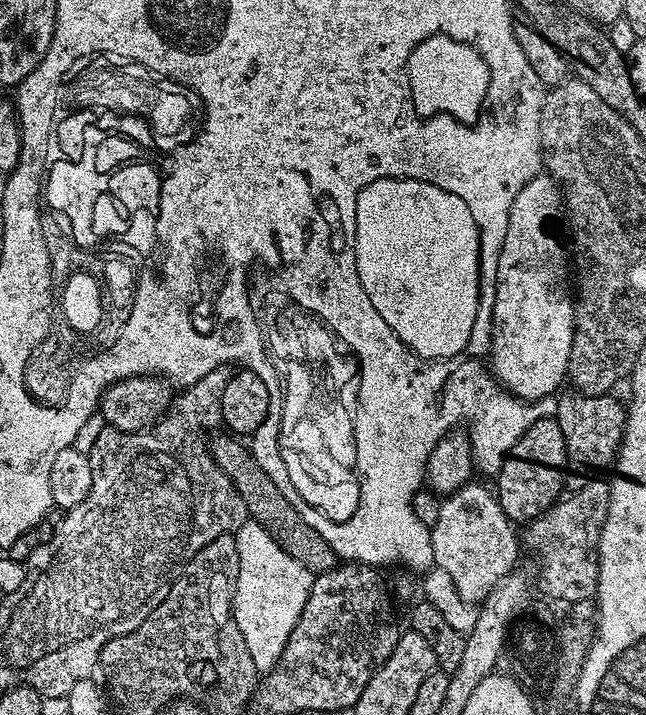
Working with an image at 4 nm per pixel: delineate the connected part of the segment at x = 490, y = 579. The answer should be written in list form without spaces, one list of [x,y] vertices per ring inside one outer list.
[[[477,482],[443,497],[438,522],[430,530],[435,567],[446,570],[466,602],[479,605],[517,567],[516,555],[522,552],[518,536],[512,533],[513,521],[502,510],[499,500]]]

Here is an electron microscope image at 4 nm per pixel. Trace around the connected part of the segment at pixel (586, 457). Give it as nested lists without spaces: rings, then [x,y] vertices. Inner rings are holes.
[[[568,390],[557,402],[554,419],[562,426],[562,438],[566,442],[568,462],[567,471],[571,473],[566,480],[569,493],[574,493],[585,484],[585,478],[595,477],[604,467],[615,461],[620,451],[620,441],[624,439],[624,417],[626,408],[623,403],[615,400],[615,395],[583,396],[575,390]],[[572,472],[576,476],[572,476]],[[584,476],[584,477],[580,477]]]

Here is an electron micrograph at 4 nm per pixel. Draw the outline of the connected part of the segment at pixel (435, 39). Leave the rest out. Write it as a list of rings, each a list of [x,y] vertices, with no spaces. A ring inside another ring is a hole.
[[[441,35],[432,36],[431,40],[420,37],[414,48],[412,58],[412,84],[418,108],[452,108],[454,114],[460,116],[460,124],[465,132],[472,130],[472,124],[476,124],[476,106],[472,100],[476,100],[476,88],[486,86],[486,67],[484,60],[475,55],[472,47],[465,45],[462,52],[468,56],[448,56],[449,45],[446,38]],[[460,104],[460,108],[456,108]]]

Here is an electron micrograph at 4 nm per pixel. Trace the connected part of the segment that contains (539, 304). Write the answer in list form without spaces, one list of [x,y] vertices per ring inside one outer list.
[[[538,174],[522,190],[518,190],[518,198],[514,198],[514,206],[510,206],[510,218],[506,226],[506,238],[502,242],[502,250],[498,254],[498,270],[496,271],[496,286],[491,293],[494,298],[492,307],[492,335],[490,341],[490,371],[495,376],[496,383],[505,392],[516,397],[523,402],[535,402],[542,400],[544,396],[551,396],[557,390],[560,383],[565,383],[568,374],[568,359],[570,358],[570,346],[572,345],[572,335],[576,325],[576,310],[574,307],[574,292],[570,287],[570,276],[564,271],[569,271],[570,256],[564,253],[564,244],[560,241],[560,224],[562,228],[562,193],[559,184],[547,174]]]

